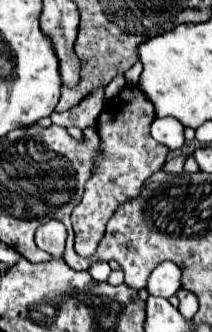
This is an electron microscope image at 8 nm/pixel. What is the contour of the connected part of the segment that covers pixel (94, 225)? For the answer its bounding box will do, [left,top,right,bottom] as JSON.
[73,84,169,256]

